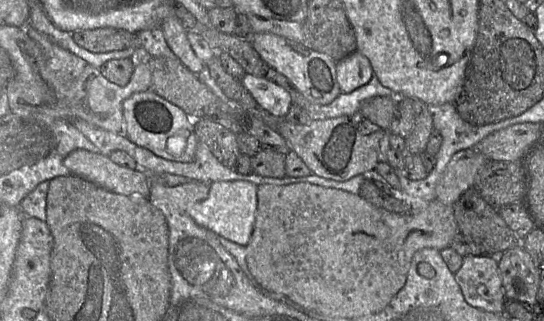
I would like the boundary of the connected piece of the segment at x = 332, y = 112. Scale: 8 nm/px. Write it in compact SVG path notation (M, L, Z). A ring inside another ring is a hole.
M374 74L367 84L351 93L341 93L328 105L316 107L316 117L314 119L329 119L353 115L359 110L364 101L378 96L396 98L395 93L389 88L384 87Z

